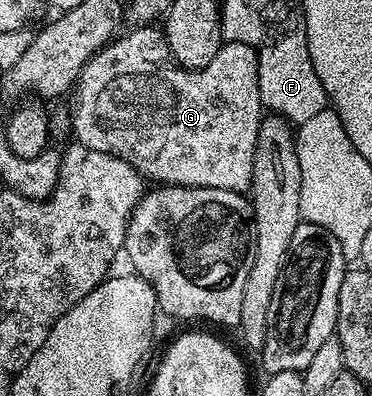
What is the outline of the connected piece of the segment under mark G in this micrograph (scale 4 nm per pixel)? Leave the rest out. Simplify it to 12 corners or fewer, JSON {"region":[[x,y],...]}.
{"region":[[163,31],[80,71],[75,143],[160,186],[247,193],[259,58]]}

